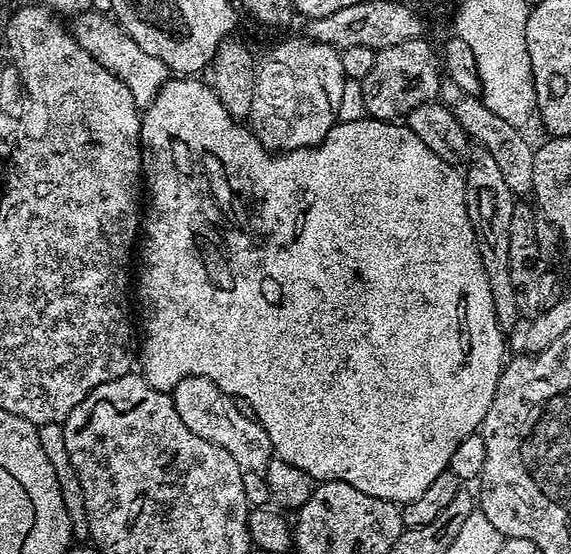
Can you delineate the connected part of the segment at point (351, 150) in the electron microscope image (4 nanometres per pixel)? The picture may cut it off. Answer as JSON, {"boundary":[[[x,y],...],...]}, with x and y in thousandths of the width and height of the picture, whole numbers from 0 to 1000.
{"boundary":[[[298,143],[298,144],[294,144],[294,146],[291,146],[291,148],[289,148],[289,152],[287,152],[287,155],[285,155],[285,157],[284,157],[284,161],[280,161],[280,162],[278,162],[278,166],[275,166],[275,171],[273,171],[273,175],[270,175],[270,179],[268,179],[268,182],[266,182],[266,186],[263,186],[263,188],[261,188],[261,191],[259,191],[259,193],[257,193],[257,200],[254,200],[254,202],[249,202],[249,204],[247,204],[247,287],[249,287],[249,292],[250,292],[250,341],[252,341],[252,347],[254,347],[254,348],[256,348],[256,350],[257,350],[257,361],[256,361],[256,363],[254,363],[254,365],[252,365],[252,370],[250,370],[250,397],[249,397],[249,399],[247,399],[247,401],[245,401],[245,406],[243,406],[243,413],[245,413],[245,419],[247,419],[247,421],[249,421],[249,422],[250,422],[250,433],[249,433],[249,435],[247,435],[247,437],[245,437],[245,442],[243,442],[243,471],[245,471],[245,464],[247,464],[247,587],[245,587],[245,579],[243,579],[243,601],[245,601],[245,606],[247,606],[247,601],[249,601],[249,605],[250,605],[250,606],[254,606],[254,610],[250,610],[250,612],[249,612],[249,616],[247,616],[247,666],[245,666],[245,664],[243,664],[243,673],[245,673],[245,679],[249,679],[249,681],[252,681],[252,682],[254,682],[254,690],[256,690],[256,691],[259,691],[259,695],[264,695],[264,697],[270,697],[270,699],[301,699],[301,697],[306,697],[306,695],[312,695],[312,691],[315,691],[315,688],[317,688],[317,682],[319,682],[319,681],[359,681],[359,682],[363,682],[363,684],[364,684],[364,686],[366,686],[366,688],[368,688],[368,690],[370,690],[370,691],[377,691],[377,693],[378,693],[378,695],[385,695],[385,699],[387,699],[387,704],[389,704],[389,706],[391,706],[391,708],[392,708],[392,709],[399,709],[399,711],[403,711],[403,713],[412,713],[412,717],[413,717],[413,722],[415,722],[415,724],[417,724],[417,726],[429,726],[429,727],[431,727],[431,729],[434,729],[434,731],[438,731],[438,733],[440,733],[440,735],[441,735],[441,736],[443,736],[443,751],[445,751],[445,755],[450,755],[450,756],[454,756],[454,758],[455,758],[455,762],[457,762],[457,767],[459,767],[459,771],[461,771],[461,773],[462,773],[462,774],[466,774],[466,778],[469,778],[469,782],[471,782],[471,791],[473,791],[473,792],[475,792],[475,800],[476,800],[476,801],[478,801],[478,807],[480,807],[480,812],[482,812],[482,818],[483,818],[483,823],[485,823],[485,825],[487,825],[487,827],[492,827],[492,829],[497,829],[497,832],[501,832],[501,834],[503,834],[503,836],[510,836],[510,838],[511,838],[511,839],[515,839],[515,841],[517,841],[517,843],[524,843],[524,850],[531,850],[531,852],[532,852],[532,854],[538,854],[538,856],[541,856],[541,859],[543,859],[543,861],[546,861],[546,863],[548,863],[548,866],[550,866],[550,870],[555,870],[555,872],[560,872],[560,870],[566,870],[566,868],[611,868],[611,870],[613,870],[613,872],[615,872],[615,879],[622,879],[622,881],[623,881],[623,883],[627,883],[627,884],[629,884],[629,886],[636,886],[636,894],[657,894],[657,895],[658,895],[658,897],[673,897],[673,899],[676,899],[676,901],[704,901],[704,899],[702,899],[702,897],[709,897],[709,899],[708,899],[708,901],[727,901],[727,899],[730,899],[730,875],[716,875],[716,745],[730,745],[730,717],[744,717],[744,745],[730,745],[730,803],[744,803],[744,818],[772,818],[772,832],[786,832],[786,830],[788,830],[788,829],[790,829],[790,812],[788,812],[788,810],[786,810],[786,803],[795,803],[795,805],[797,805],[797,807],[804,807],[804,800],[802,800],[802,796],[800,796],[800,789],[809,789],[809,792],[818,792],[818,785],[820,785],[820,783],[821,783],[821,782],[832,782],[832,780],[837,780],[837,774],[839,774],[839,769],[841,769],[841,765],[842,765],[842,758],[844,758],[844,756],[848,756],[848,755],[849,755],[849,738],[851,738],[851,736],[853,736],[853,735],[860,735],[860,727],[862,727],[862,726],[863,726],[863,711],[865,711],[865,708],[867,708],[867,699],[869,699],[869,695],[870,695],[870,693],[872,693],[872,691],[874,691],[874,684],[876,684],[876,682],[877,682],[877,677],[879,677],[879,671],[881,671],[881,652],[879,652],[879,659],[877,659],[877,608],[881,608],[881,596],[879,596],[879,594],[877,594],[877,592],[876,592],[876,590],[874,590],[874,583],[872,583],[872,581],[870,581],[870,579],[867,579],[867,578],[863,578],[863,549],[862,549],[862,547],[860,547],[860,518],[858,518],[858,516],[856,516],[856,514],[828,514],[828,486],[800,486],[800,471],[786,471],[786,500],[772,500],[772,486],[758,486],[758,500],[744,500],[744,514],[730,514],[730,457],[716,457],[716,399],[821,399],[821,390],[820,390],[820,388],[818,388],[818,374],[816,374],[816,372],[814,372],[814,370],[800,370],[800,316],[797,316],[797,312],[795,312],[795,307],[793,307],[793,305],[792,305],[792,303],[786,303],[786,301],[783,301],[783,300],[781,300],[781,296],[779,296],[779,292],[778,292],[778,291],[767,291],[767,287],[765,287],[765,283],[764,283],[764,282],[762,282],[762,278],[760,278],[760,276],[755,276],[755,274],[751,274],[751,269],[750,269],[750,267],[748,267],[748,264],[746,264],[746,262],[739,262],[739,260],[737,260],[737,255],[736,255],[736,251],[732,251],[732,249],[730,249],[730,247],[727,247],[727,245],[723,245],[723,238],[720,238],[720,235],[718,235],[718,233],[715,233],[715,231],[713,231],[713,229],[702,229],[702,233],[681,233],[681,231],[688,231],[688,229],[685,229],[685,226],[683,226],[683,220],[678,220],[678,218],[657,218],[657,217],[651,217],[651,215],[634,215],[634,217],[630,217],[630,218],[618,218],[618,220],[595,220],[595,226],[594,226],[594,229],[585,229],[585,233],[583,233],[583,235],[581,235],[581,236],[580,236],[580,238],[576,238],[576,240],[574,240],[574,244],[573,244],[573,245],[569,245],[569,253],[567,253],[567,256],[566,256],[566,258],[564,258],[564,260],[560,260],[560,262],[557,262],[557,264],[555,264],[555,265],[553,265],[553,269],[552,269],[552,273],[525,273],[525,274],[501,274],[501,276],[499,276],[499,278],[497,278],[497,280],[473,280],[473,278],[471,278],[471,276],[469,276],[469,274],[464,274],[464,273],[461,273],[461,267],[459,267],[459,264],[457,264],[457,258],[455,258],[455,255],[454,255],[454,251],[452,251],[452,249],[450,249],[450,247],[447,247],[447,245],[445,245],[445,244],[433,244],[433,247],[429,247],[429,240],[427,240],[427,236],[426,236],[426,235],[422,235],[422,233],[415,233],[415,229],[419,229],[419,226],[417,226],[417,220],[415,220],[415,218],[413,218],[413,217],[406,217],[406,215],[405,215],[405,213],[403,213],[403,208],[401,208],[401,204],[399,204],[399,200],[398,200],[398,197],[394,197],[394,193],[392,193],[392,191],[391,191],[391,190],[387,190],[387,186],[385,186],[385,179],[384,179],[384,177],[380,177],[380,175],[378,175],[378,173],[377,173],[377,170],[375,170],[375,164],[373,164],[373,161],[371,161],[371,159],[366,159],[366,157],[363,157],[363,153],[361,153],[361,148],[359,148],[359,153],[357,153],[357,150],[356,150],[356,148],[352,148],[352,146],[345,146],[345,144],[352,144],[352,143]]]}

